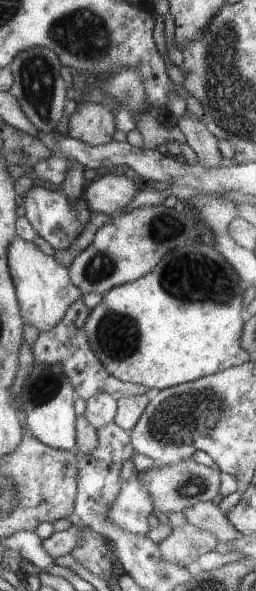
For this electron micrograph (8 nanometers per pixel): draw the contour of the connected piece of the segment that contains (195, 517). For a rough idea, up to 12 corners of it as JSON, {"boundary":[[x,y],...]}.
{"boundary":[[213,501],[184,509],[188,523],[220,543],[240,535]]}

